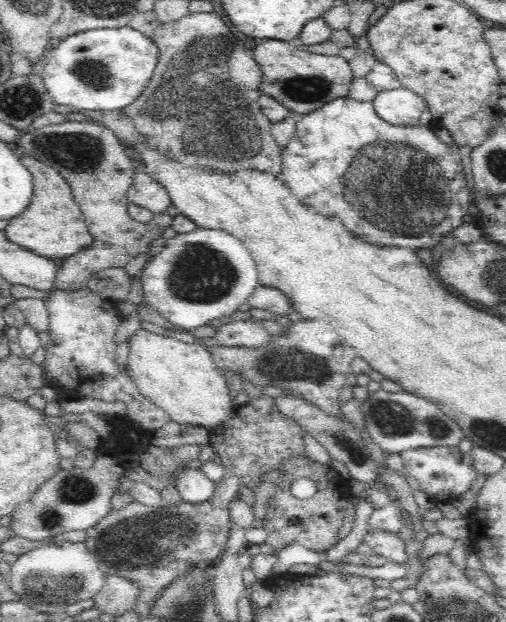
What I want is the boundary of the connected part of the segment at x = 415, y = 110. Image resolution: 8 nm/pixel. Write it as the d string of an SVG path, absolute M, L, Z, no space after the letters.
M402 86L377 92L372 105L386 124L397 126L417 127L420 116L426 110L422 98Z

